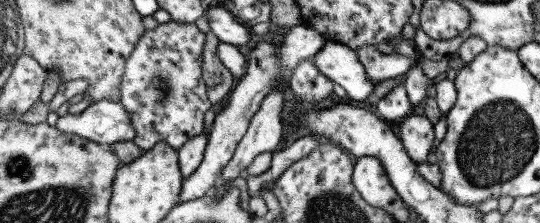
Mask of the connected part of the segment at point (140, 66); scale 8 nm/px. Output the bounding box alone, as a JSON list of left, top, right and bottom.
[118,21,212,151]

